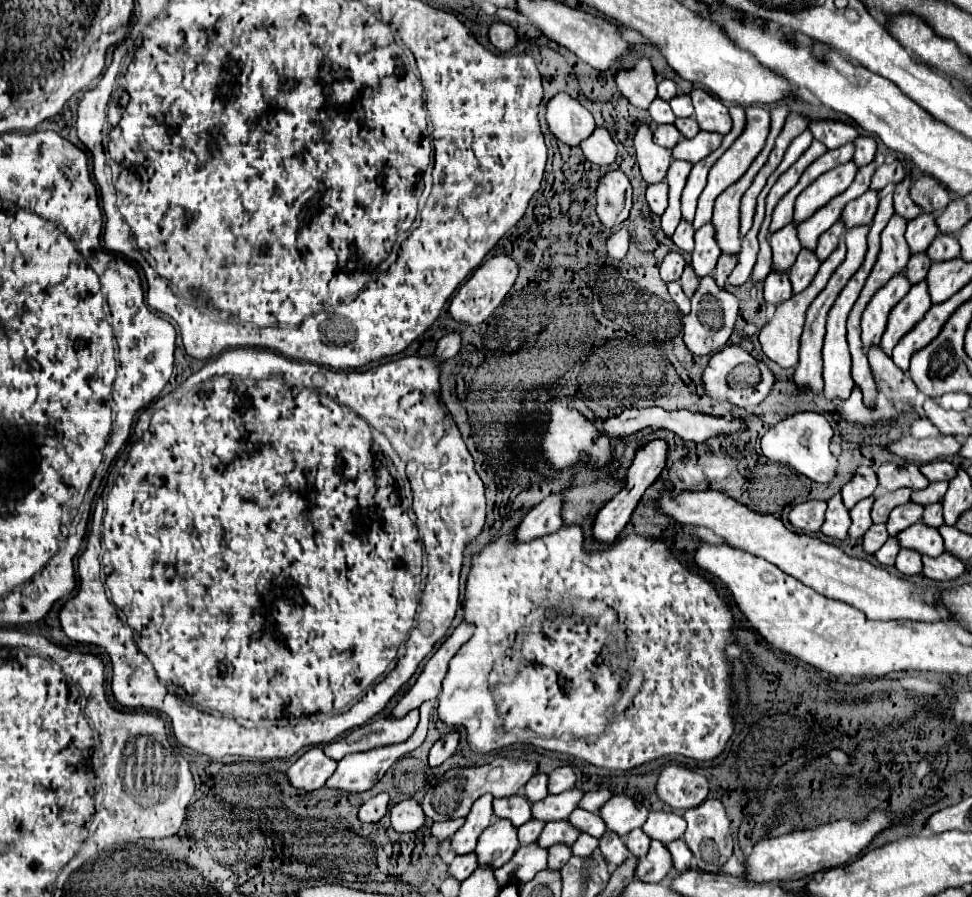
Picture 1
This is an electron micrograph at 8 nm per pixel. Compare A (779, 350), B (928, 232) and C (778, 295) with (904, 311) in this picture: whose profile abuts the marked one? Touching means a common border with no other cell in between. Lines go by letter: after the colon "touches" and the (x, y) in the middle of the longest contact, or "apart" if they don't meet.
A: apart
B: apart
C: apart

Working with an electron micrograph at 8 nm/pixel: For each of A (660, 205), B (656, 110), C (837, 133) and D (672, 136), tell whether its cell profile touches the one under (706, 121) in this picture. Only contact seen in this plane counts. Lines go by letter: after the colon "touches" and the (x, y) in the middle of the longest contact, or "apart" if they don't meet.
A: apart
B: apart
C: apart
D: apart

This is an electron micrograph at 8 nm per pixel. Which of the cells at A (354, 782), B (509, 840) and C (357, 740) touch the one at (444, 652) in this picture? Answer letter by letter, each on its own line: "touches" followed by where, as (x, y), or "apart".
A: touches (425, 701)
B: apart
C: touches (402, 716)

